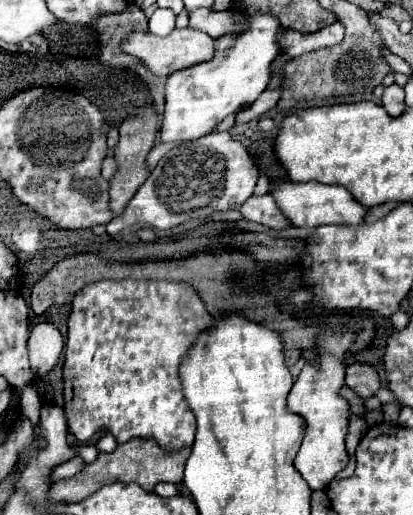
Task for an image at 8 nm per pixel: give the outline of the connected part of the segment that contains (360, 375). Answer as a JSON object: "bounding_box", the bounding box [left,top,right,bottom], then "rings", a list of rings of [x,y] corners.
{"bounding_box":[346,364,380,398],"rings":[[[350,364],[346,368],[346,386],[362,398],[372,398],[380,390],[380,374],[368,364]]]}

